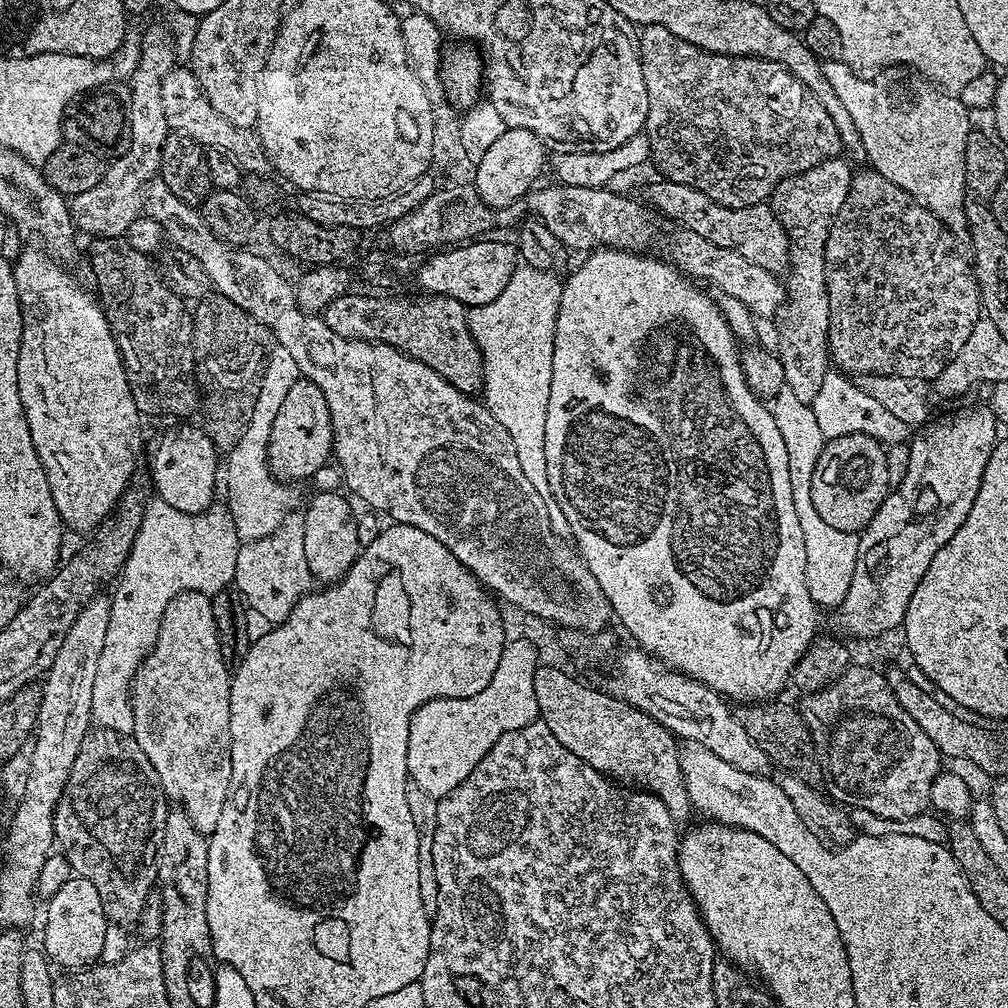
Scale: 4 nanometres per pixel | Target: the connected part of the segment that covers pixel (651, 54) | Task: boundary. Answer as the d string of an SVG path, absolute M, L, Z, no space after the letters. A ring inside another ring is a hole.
M650 26L640 32L642 78L646 78L648 113L643 135L650 142L650 160L665 180L682 182L702 190L706 198L727 208L763 204L788 176L810 170L842 152L838 126L826 114L826 106L791 70L760 56L714 54L682 42L666 26Z

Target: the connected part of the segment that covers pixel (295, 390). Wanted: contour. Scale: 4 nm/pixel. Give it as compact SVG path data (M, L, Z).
M303 378L296 380L294 386L290 386L282 406L278 406L278 415L274 417L268 439L268 468L280 481L311 481L332 455L332 419L326 398L314 382Z

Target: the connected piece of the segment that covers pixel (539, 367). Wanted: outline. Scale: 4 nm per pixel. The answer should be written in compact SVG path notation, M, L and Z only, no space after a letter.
M517 267L506 290L502 290L502 294L494 298L494 302L468 308L468 325L483 356L483 403L510 434L518 453L522 474L546 502L550 526L558 535L567 537L570 522L566 522L562 506L558 506L558 502L552 497L550 478L546 474L546 408L550 400L554 330L558 322L562 291L561 279L556 276L555 271Z

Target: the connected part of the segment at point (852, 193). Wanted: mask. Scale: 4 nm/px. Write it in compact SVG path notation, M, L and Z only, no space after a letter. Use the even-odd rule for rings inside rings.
M871 170L857 171L853 175L850 190L846 194L846 202L842 202L842 210L832 219L830 234L826 238L826 290L830 298L828 351L831 363L839 371L851 374L853 377L857 376L856 378L905 376L911 380L923 378L928 382L935 381L937 374L955 358L958 350L962 350L966 338L970 338L970 330L974 330L974 322L978 322L982 318L980 291L976 288L976 277L970 271L969 261L967 264L960 257L956 244L958 244L957 237L952 235L951 230L909 192L902 190L894 182L882 178L882 174Z

